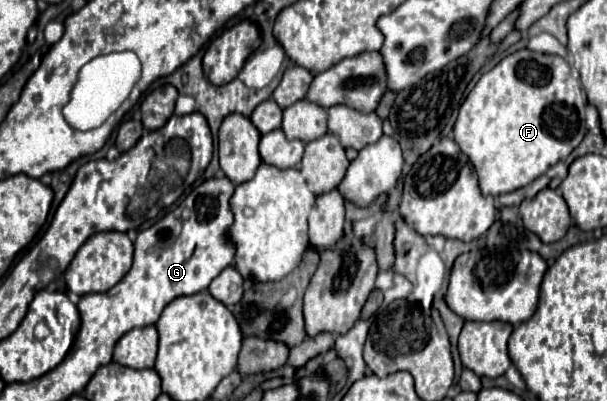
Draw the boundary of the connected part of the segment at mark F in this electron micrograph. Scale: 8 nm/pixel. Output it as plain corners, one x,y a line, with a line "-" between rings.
529,49
515,51
501,59
491,71
481,75
477,85
459,107
453,127
454,141
473,163
483,195
499,197
529,185
543,175
551,165
565,161
565,157
585,137
585,95
581,91
579,75
559,55
535,53

